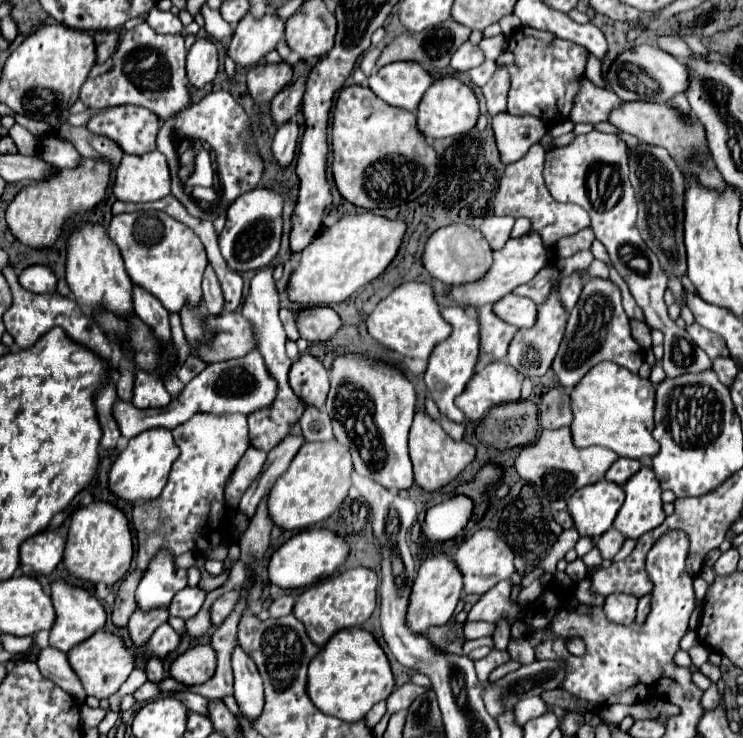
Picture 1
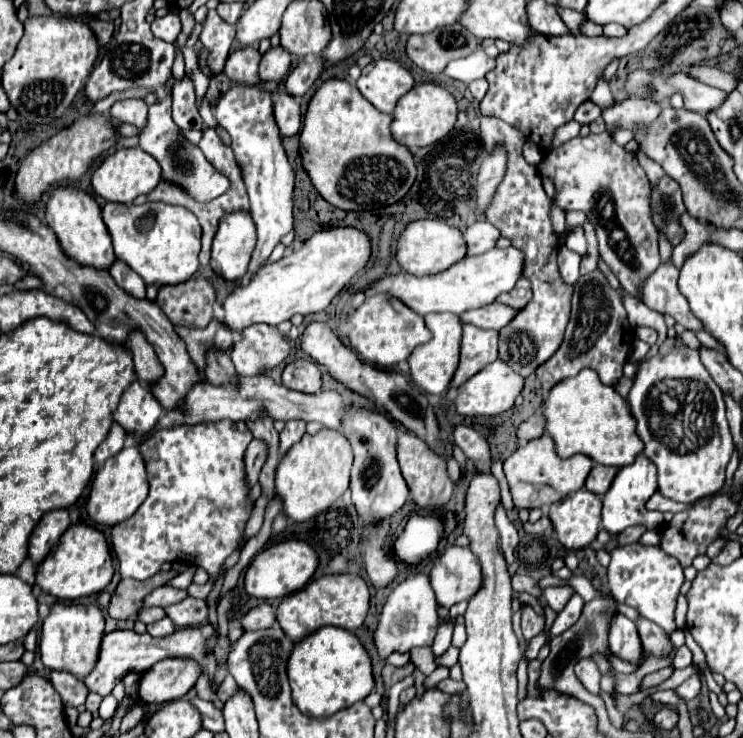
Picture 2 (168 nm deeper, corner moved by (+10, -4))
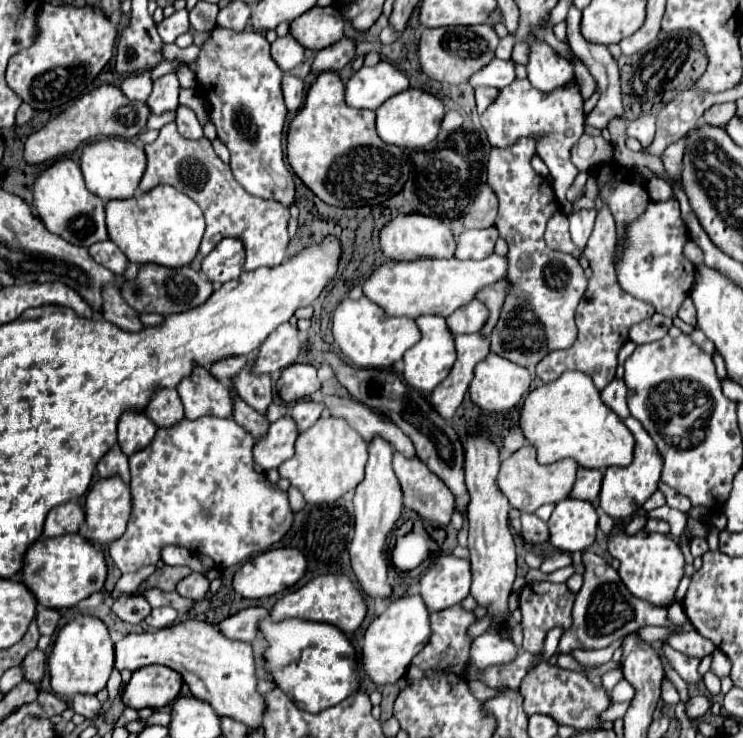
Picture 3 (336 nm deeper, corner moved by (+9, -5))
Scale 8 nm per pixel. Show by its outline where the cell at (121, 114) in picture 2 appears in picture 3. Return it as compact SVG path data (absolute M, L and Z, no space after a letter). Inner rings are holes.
M150 71L136 73L134 77L126 77L122 81L122 91L124 91L124 95L128 99L146 101L148 95L152 93L152 77L150 77Z

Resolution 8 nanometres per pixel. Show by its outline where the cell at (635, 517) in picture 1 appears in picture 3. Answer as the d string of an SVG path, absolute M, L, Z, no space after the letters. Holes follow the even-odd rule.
M626 417L622 421L636 439L634 459L632 459L632 463L628 467L608 467L604 471L602 489L600 489L600 507L614 519L624 519L624 517L636 513L644 505L644 501L658 489L660 471L662 471L662 457L660 457L660 453L658 453L658 449L654 445L652 437L642 427L642 423L638 419L634 419L634 417Z

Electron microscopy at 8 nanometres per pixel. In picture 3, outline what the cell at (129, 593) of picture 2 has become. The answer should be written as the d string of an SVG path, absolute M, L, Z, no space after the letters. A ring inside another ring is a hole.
M164 565L164 567L156 569L156 573L150 575L150 579L146 579L146 589L158 587L162 591L174 591L178 581L182 581L190 573L192 573L190 567L170 567L170 565Z

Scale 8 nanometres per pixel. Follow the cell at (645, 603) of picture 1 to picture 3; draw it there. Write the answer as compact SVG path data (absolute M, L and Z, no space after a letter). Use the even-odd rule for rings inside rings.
M664 645L664 655L668 657L670 665L678 671L678 675L686 683L692 683L692 685L702 683L702 675L698 673L698 665L700 665L700 659L698 657L688 657L688 655L672 649L670 645Z

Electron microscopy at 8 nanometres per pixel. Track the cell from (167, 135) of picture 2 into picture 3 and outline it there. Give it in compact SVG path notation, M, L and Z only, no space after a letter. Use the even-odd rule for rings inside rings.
M174 73L156 79L154 89L148 97L148 105L150 105L152 113L160 115L168 109L176 109L178 107L178 91L180 91L180 83Z

